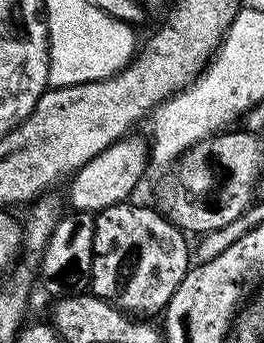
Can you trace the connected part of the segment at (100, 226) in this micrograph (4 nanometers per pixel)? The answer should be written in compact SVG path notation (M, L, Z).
M134 202L117 203L94 215L92 291L135 317L154 317L165 312L176 285L190 270L192 258L187 236L175 223L161 210Z

